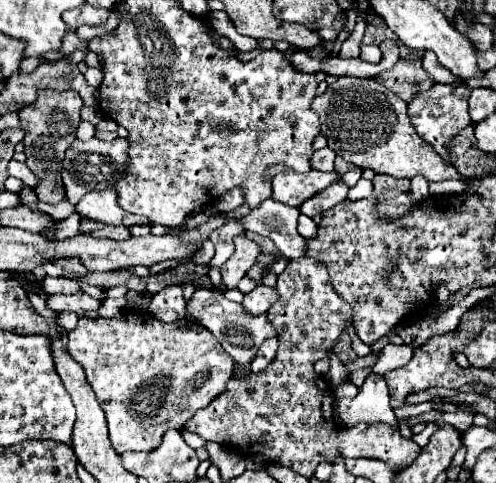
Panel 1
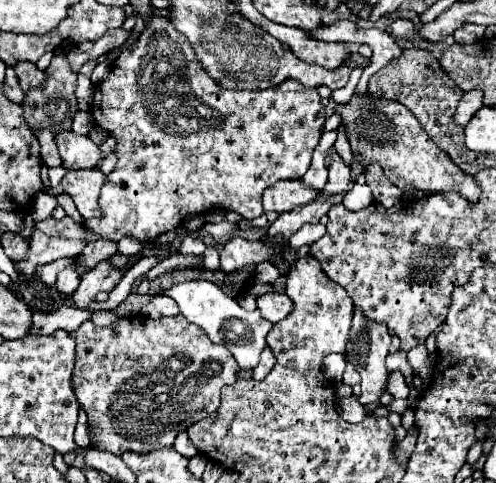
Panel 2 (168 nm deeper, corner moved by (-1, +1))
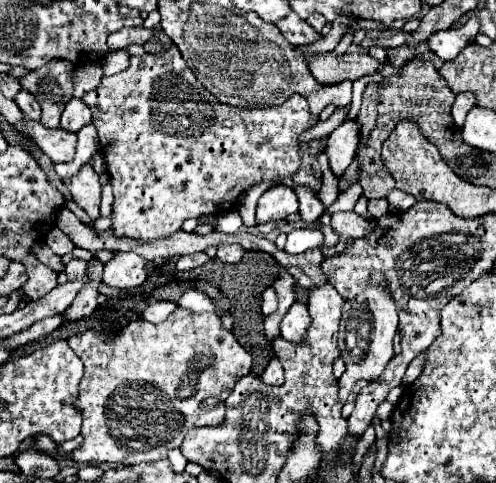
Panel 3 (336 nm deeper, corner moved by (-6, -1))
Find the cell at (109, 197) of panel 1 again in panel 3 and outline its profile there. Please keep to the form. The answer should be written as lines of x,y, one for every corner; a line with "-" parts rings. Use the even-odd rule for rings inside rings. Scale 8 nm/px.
90,163
84,165
76,177
64,179
64,183
78,207
82,207
92,219
100,217
100,177

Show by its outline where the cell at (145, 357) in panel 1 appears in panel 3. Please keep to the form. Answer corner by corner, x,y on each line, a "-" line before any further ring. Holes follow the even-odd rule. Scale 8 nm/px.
178,307
164,323
160,325
154,325
146,319
134,319
130,321
122,331
102,331
102,329
86,329
78,335
72,335
68,339
70,347
74,349
74,353
82,359
84,363
84,379
80,381
80,395
76,399
76,405
82,409
82,435
84,435
84,443
82,447
78,447
74,453
72,453
72,459
74,461
80,461
80,463
116,463
116,465
136,465
136,463
152,463
152,461
160,461
160,459
166,459
168,457
168,451
180,447
184,435
188,433
188,429
192,427
204,427
204,425
222,425
224,423
224,401
228,399
228,395
232,393
236,381
244,375
250,373
250,367
252,367
252,355
236,341
236,337
228,331
224,331
220,327
220,319
216,319
214,315
188,315
182,307

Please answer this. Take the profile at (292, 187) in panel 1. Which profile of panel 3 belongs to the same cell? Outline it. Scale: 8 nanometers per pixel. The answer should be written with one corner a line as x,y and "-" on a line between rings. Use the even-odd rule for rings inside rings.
276,185
276,187
270,187
260,197
258,209
256,209
256,223
286,219
292,213
298,213
298,199
294,189
286,185

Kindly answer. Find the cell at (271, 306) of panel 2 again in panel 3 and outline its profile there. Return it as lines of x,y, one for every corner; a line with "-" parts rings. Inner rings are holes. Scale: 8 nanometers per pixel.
296,301
296,303
292,303
292,307
286,311
286,315
280,321
280,335
284,339
288,339
288,341
300,343
308,323
310,323
310,319
308,319
306,305

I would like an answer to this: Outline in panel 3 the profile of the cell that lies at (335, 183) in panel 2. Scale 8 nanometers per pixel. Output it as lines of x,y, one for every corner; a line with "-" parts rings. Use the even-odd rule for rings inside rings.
348,119
336,131
332,131
326,141
328,163
336,177
340,177
346,171
352,157
356,155
356,149
358,149
358,127
356,121

